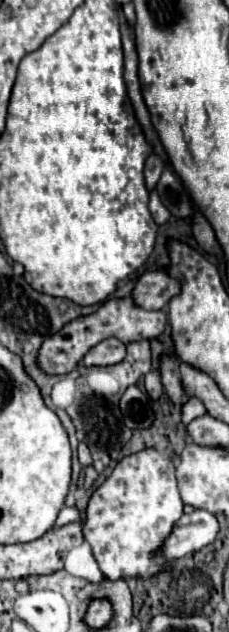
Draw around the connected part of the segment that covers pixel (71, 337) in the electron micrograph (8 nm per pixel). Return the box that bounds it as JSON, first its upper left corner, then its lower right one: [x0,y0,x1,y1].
[36,297,166,375]

